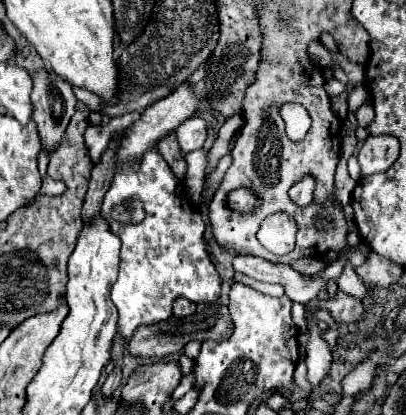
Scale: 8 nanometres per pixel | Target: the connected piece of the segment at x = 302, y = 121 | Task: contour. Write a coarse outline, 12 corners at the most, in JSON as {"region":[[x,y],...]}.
{"region":[[286,102],[280,116],[292,140],[302,140],[310,116],[302,104]]}

